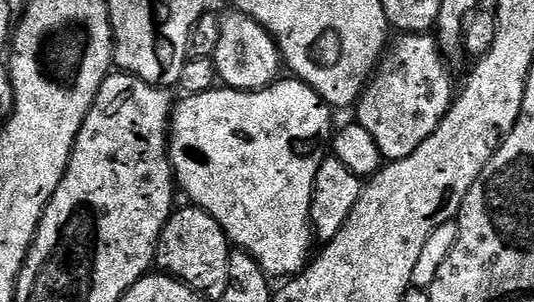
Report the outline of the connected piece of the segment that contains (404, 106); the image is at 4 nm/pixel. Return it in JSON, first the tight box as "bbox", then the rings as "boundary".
{"bbox":[356,33,456,161],"boundary":[[[402,33],[398,40],[387,46],[371,80],[366,85],[362,98],[356,104],[356,121],[368,133],[376,145],[380,145],[383,160],[393,161],[408,157],[408,153],[416,153],[424,140],[440,125],[440,121],[449,111],[456,94],[456,83],[450,80],[450,71],[446,68],[447,56],[442,54],[437,38],[430,33]]]}

